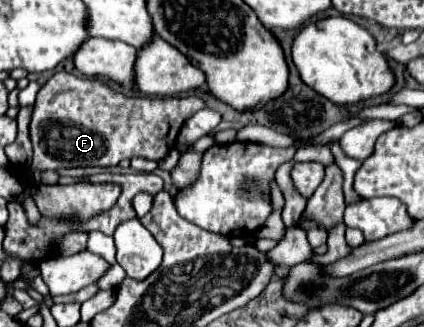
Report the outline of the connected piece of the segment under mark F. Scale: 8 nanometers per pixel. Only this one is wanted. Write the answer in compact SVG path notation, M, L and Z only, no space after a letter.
M57 72L39 90L33 118L31 142L35 170L61 170L75 166L117 166L123 156L161 160L175 146L185 120L205 104L195 96L185 98L141 98L113 92L97 78L77 78Z

